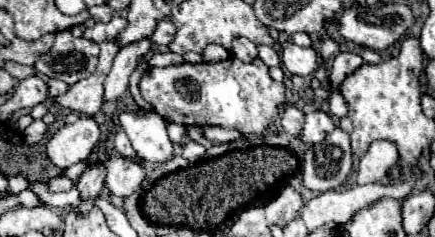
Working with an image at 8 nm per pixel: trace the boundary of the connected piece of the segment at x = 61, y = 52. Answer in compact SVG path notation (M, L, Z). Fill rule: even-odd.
M70 31L56 33L52 49L34 63L34 69L40 75L56 77L68 85L86 79L94 73L98 63L98 43L88 39L76 39Z

